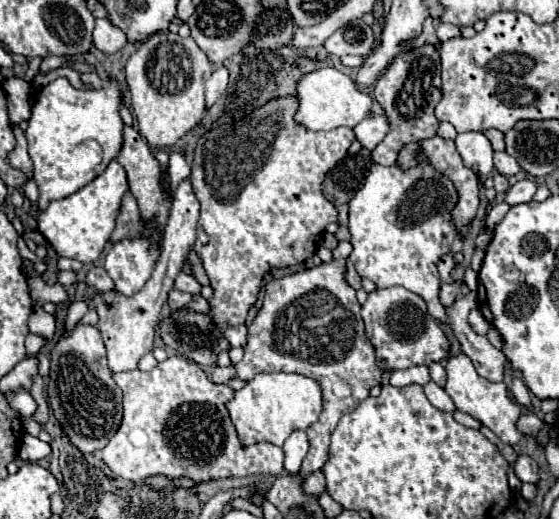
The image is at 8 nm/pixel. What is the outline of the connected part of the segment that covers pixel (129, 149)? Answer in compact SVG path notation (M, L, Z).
M124 125L124 143L122 143L122 149L120 149L116 161L124 167L124 171L126 171L126 175L128 175L128 185L130 185L132 195L134 195L136 201L138 201L138 207L140 207L142 217L144 217L144 219L156 217L156 219L158 219L158 225L160 225L160 229L162 229L164 223L168 221L170 199L168 199L168 195L166 195L166 193L162 191L162 187L160 187L160 167L158 167L158 161L156 161L156 157L152 155L148 143L140 143L140 133L138 133L134 127Z

